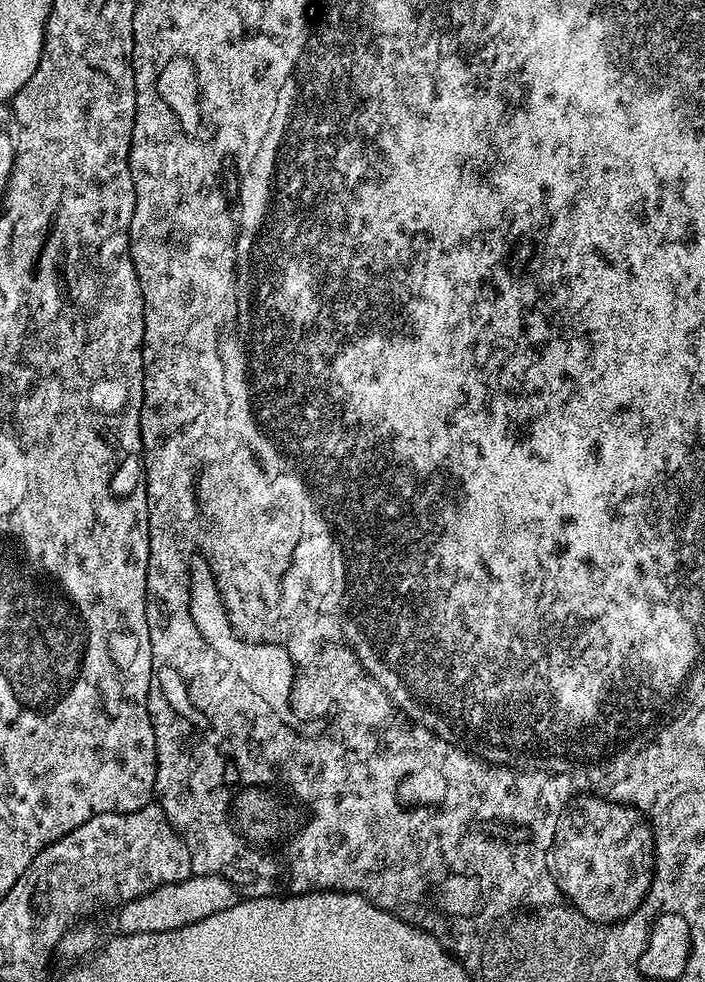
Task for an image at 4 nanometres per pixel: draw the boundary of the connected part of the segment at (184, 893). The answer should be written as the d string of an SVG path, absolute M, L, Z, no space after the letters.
M212 873L194 874L180 883L170 883L158 887L150 894L138 899L125 901L119 908L117 928L123 935L130 933L162 933L166 930L180 929L190 922L200 921L221 910L239 903L239 889L224 876Z

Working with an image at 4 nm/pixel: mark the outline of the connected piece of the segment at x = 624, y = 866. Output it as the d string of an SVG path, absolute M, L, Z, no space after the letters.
M568 808L568 816L564 816L564 824L560 824L560 840L556 840L556 872L560 872L560 884L564 884L564 892L588 912L588 916L596 916L596 920L605 920L612 924L616 916L624 916L640 896L644 896L644 888L648 888L648 868L652 868L652 840L648 840L648 828L644 828L644 820L636 816L636 812L628 812L628 808Z

